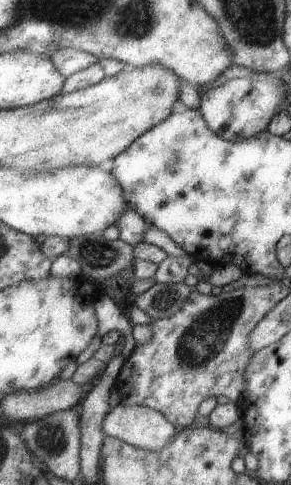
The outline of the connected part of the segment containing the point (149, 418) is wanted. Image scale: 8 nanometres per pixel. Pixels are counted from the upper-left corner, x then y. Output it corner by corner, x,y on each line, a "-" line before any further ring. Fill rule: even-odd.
119,403
103,421
105,436
121,439
129,445
141,447
141,449
147,449
147,451
159,451
165,445
169,445
169,441
173,441
178,430
162,413
149,407
143,407
143,405

